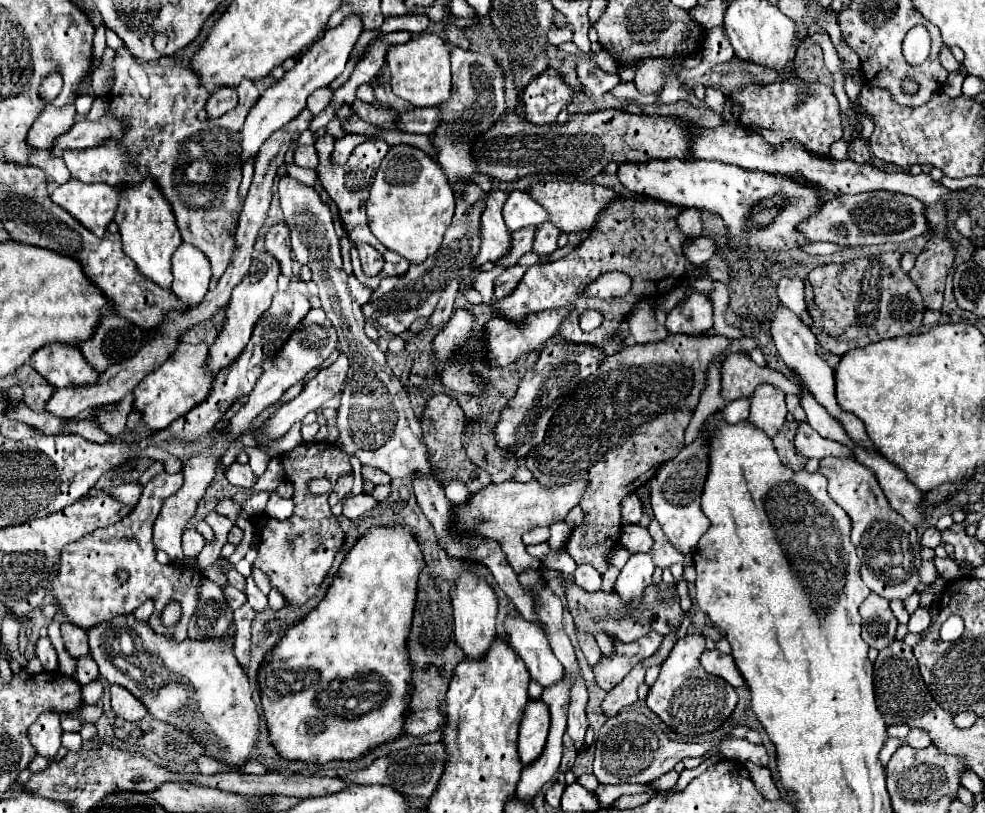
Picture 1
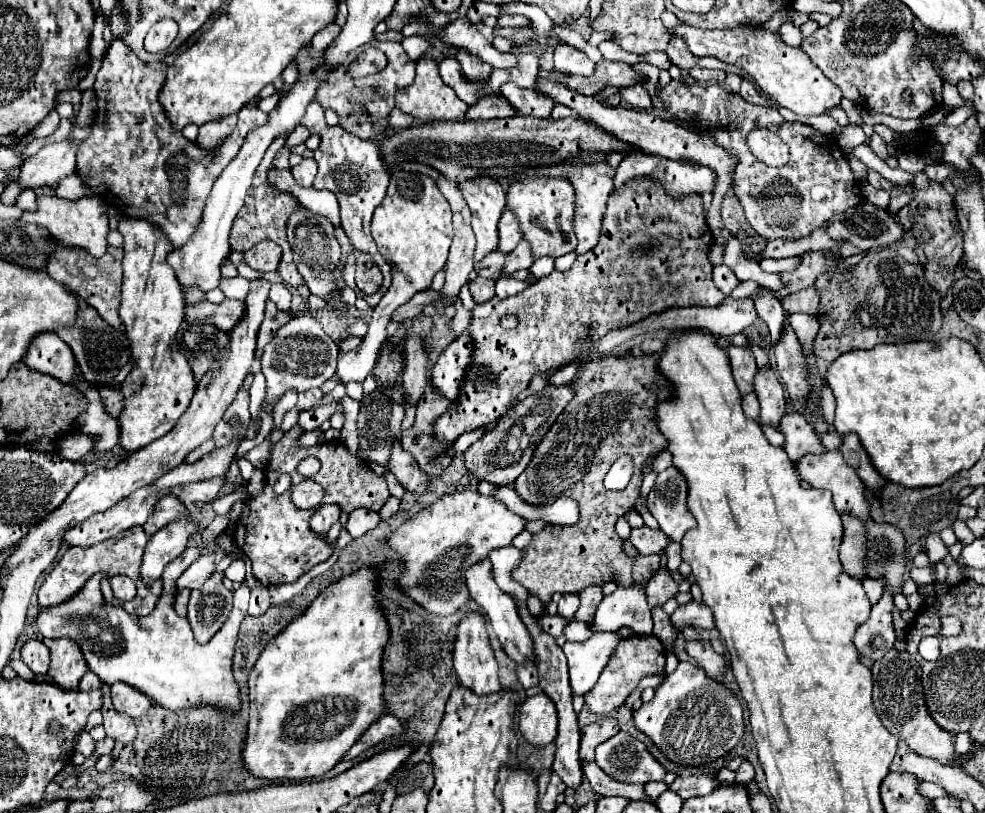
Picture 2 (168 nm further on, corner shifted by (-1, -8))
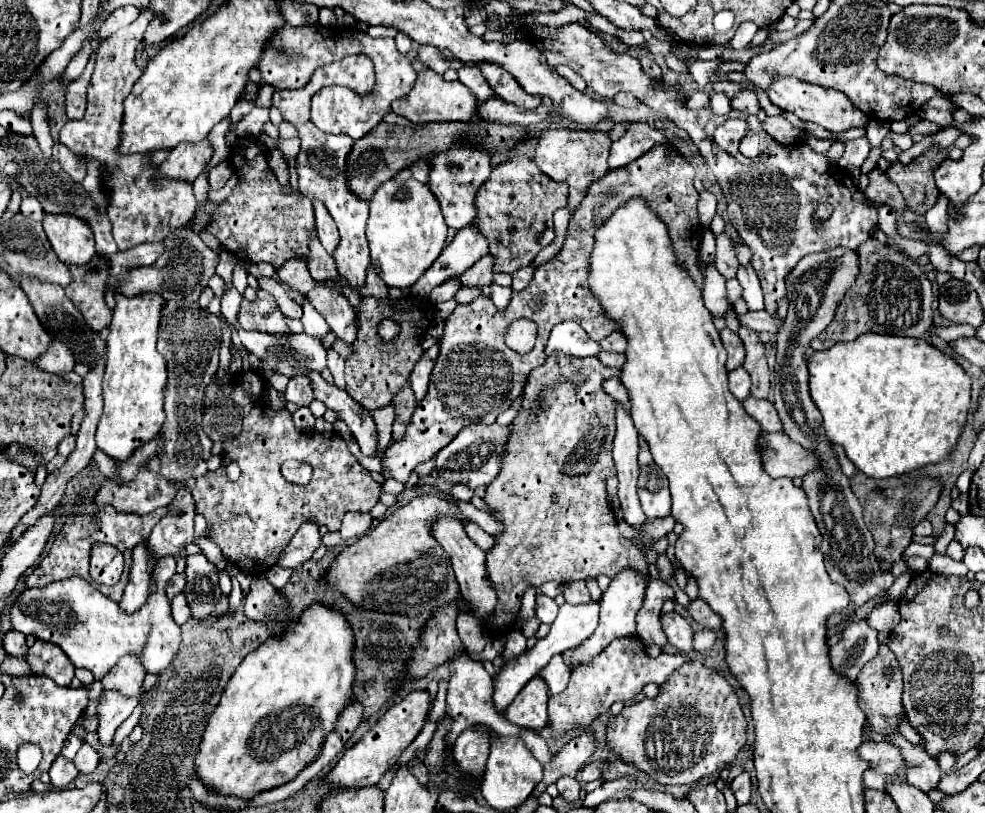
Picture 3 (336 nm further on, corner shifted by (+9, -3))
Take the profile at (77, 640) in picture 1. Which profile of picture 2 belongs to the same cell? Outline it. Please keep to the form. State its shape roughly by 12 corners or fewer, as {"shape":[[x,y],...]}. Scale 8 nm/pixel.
{"shape":[[43,639],[49,675],[61,689],[77,689],[89,671],[69,639]]}

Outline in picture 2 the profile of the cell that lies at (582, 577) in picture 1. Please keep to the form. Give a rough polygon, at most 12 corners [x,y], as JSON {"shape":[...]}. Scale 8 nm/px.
{"shape":[[567,593],[559,601],[559,615],[573,619],[579,597]]}

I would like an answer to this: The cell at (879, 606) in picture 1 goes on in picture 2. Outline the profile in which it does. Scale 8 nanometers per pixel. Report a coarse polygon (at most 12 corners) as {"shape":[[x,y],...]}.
{"shape":[[883,593],[853,643],[871,661],[893,649],[893,595]]}

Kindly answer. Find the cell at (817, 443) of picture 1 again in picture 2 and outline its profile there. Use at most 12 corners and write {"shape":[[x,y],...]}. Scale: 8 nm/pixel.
{"shape":[[803,415],[781,417],[777,429],[791,461],[825,451]]}

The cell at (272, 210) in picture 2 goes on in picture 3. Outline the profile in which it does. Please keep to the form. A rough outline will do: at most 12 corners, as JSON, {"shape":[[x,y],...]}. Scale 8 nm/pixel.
{"shape":[[257,138],[209,234],[275,270],[308,261],[311,200],[283,186]]}

